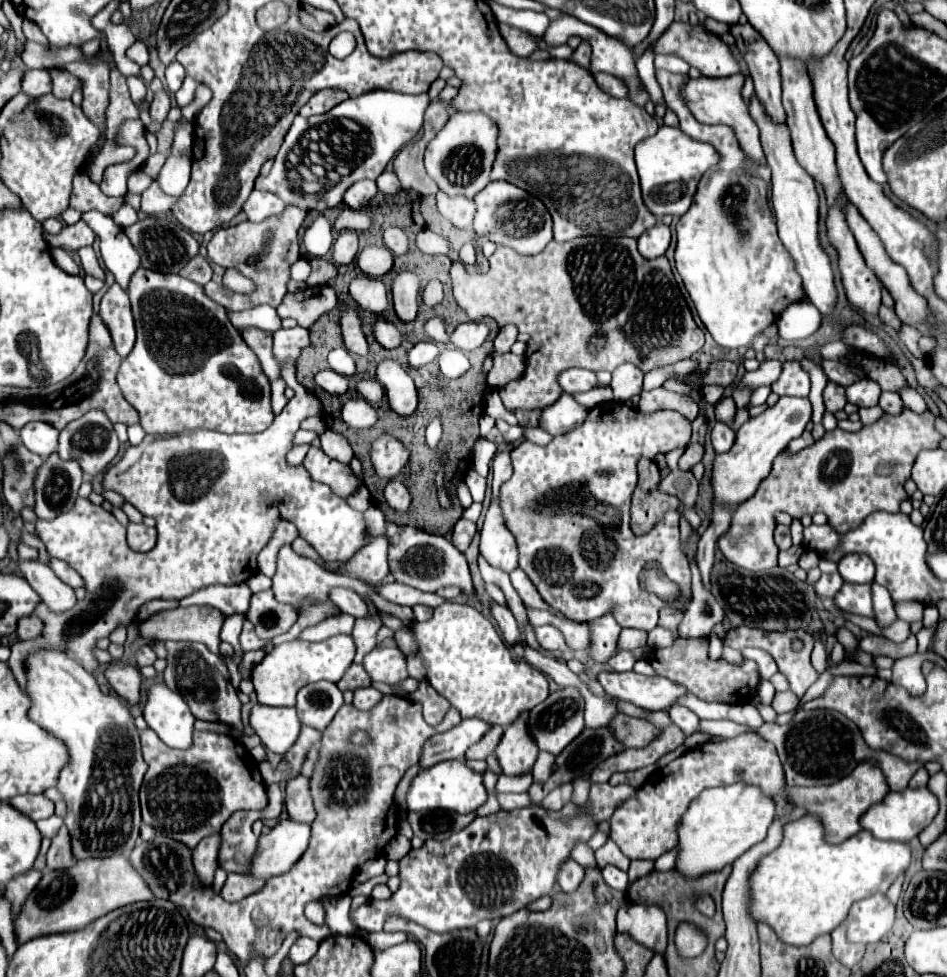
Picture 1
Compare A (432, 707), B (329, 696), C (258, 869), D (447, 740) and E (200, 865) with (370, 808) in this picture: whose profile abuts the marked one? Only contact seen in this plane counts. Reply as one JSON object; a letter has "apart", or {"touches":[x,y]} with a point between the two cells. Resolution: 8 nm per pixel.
{"A":{"touches":[422,713]},"B":{"touches":[334,716]},"C":{"touches":[300,855]},"D":{"touches":[432,736]},"E":{"touches":[195,873]}}

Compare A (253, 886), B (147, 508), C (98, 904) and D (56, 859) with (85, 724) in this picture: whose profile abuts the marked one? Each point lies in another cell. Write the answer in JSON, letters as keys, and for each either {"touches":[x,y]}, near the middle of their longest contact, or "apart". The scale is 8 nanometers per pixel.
{"A":"apart","B":{"touches":[57,649]},"C":{"touches":[103,857]},"D":{"touches":[70,841]}}

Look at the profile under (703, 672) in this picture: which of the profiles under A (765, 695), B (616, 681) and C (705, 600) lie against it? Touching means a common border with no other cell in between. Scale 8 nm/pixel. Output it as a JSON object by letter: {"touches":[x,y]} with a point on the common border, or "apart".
{"A":{"touches":[758,686]},"B":{"touches":[673,681]},"C":{"touches":[691,637]}}

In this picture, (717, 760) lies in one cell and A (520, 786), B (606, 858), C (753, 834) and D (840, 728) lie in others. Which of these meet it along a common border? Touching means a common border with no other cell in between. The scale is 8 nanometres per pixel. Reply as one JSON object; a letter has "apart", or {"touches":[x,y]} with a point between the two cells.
{"A":"apart","B":{"touches":[618,847]},"C":{"touches":[716,787]},"D":{"touches":[776,752]}}

